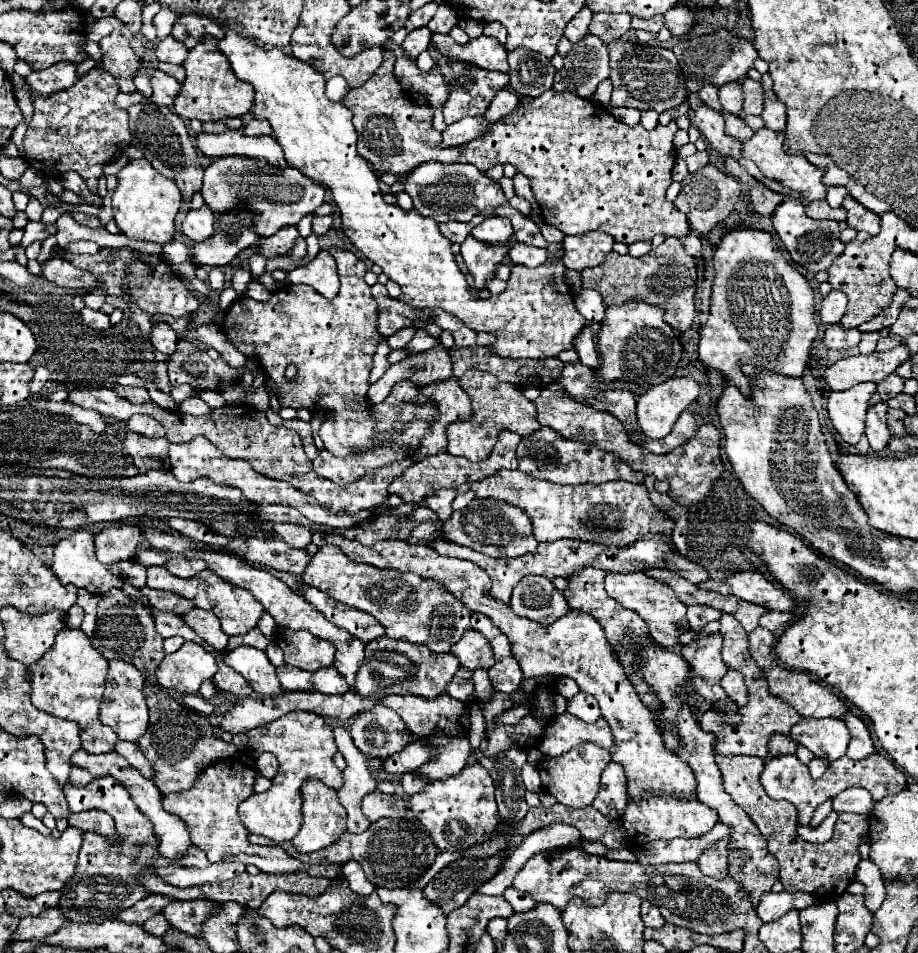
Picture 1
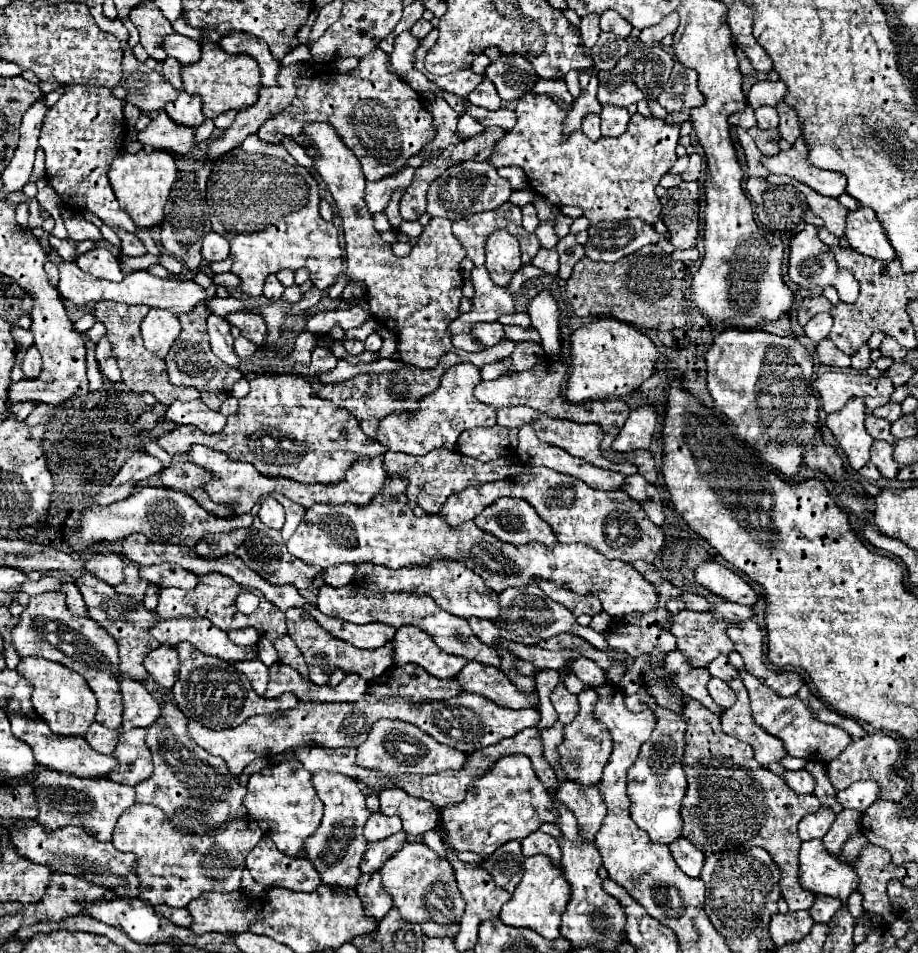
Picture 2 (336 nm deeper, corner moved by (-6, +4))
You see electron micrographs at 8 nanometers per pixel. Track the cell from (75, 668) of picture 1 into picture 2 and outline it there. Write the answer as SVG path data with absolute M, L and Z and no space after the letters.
M38 657L20 659L16 671L34 685L34 693L32 693L34 711L48 723L48 727L54 733L78 735L78 737L86 735L86 729L94 723L96 701L94 701L94 693L78 673L74 673L72 669L66 669L64 665L38 659Z

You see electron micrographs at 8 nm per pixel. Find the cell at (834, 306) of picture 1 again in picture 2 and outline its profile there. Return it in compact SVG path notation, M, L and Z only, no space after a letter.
M818 313L818 315L814 315L814 317L806 323L804 333L806 333L806 337L808 337L810 341L820 343L822 339L826 339L826 337L828 337L830 329L832 329L830 313Z

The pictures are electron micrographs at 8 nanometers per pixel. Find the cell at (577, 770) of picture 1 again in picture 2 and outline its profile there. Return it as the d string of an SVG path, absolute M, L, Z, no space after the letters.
M568 781L568 783L562 783L560 789L556 791L556 801L566 805L566 809L574 813L578 821L580 837L586 841L592 841L608 811L598 787L596 785L584 787Z

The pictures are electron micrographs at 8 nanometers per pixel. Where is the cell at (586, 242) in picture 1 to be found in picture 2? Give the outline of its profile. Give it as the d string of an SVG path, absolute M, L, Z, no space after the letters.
M642 219L604 221L588 229L588 243L584 247L586 257L594 261L614 263L624 255L638 251L644 245L658 243L666 235L660 235L652 225Z

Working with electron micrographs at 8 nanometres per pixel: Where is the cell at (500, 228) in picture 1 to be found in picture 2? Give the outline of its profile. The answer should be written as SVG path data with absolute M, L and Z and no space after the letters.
M504 229L492 233L486 243L486 269L490 273L490 279L500 287L508 287L510 279L520 267L522 261L518 239Z

